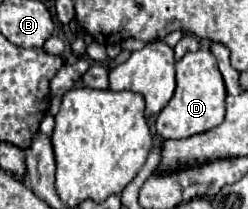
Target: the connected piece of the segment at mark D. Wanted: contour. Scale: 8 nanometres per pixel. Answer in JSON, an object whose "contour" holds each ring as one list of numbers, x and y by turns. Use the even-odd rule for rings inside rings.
{"contour":[[210,50,190,52,176,62,176,90,170,102,160,110,156,118,156,134,160,138,188,138,200,132,208,132,224,120,226,86,218,70,216,58]]}

